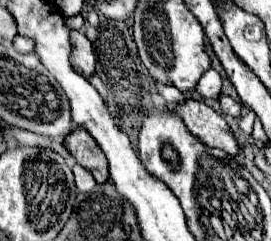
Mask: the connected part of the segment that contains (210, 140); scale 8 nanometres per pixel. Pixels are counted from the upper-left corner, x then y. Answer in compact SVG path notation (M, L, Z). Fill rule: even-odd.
M185 100L185 102L175 102L171 110L175 110L185 122L185 126L189 128L189 132L201 138L201 142L205 142L207 146L221 148L231 156L239 152L239 146L225 118L217 114L213 108L209 108L207 104L199 100Z

